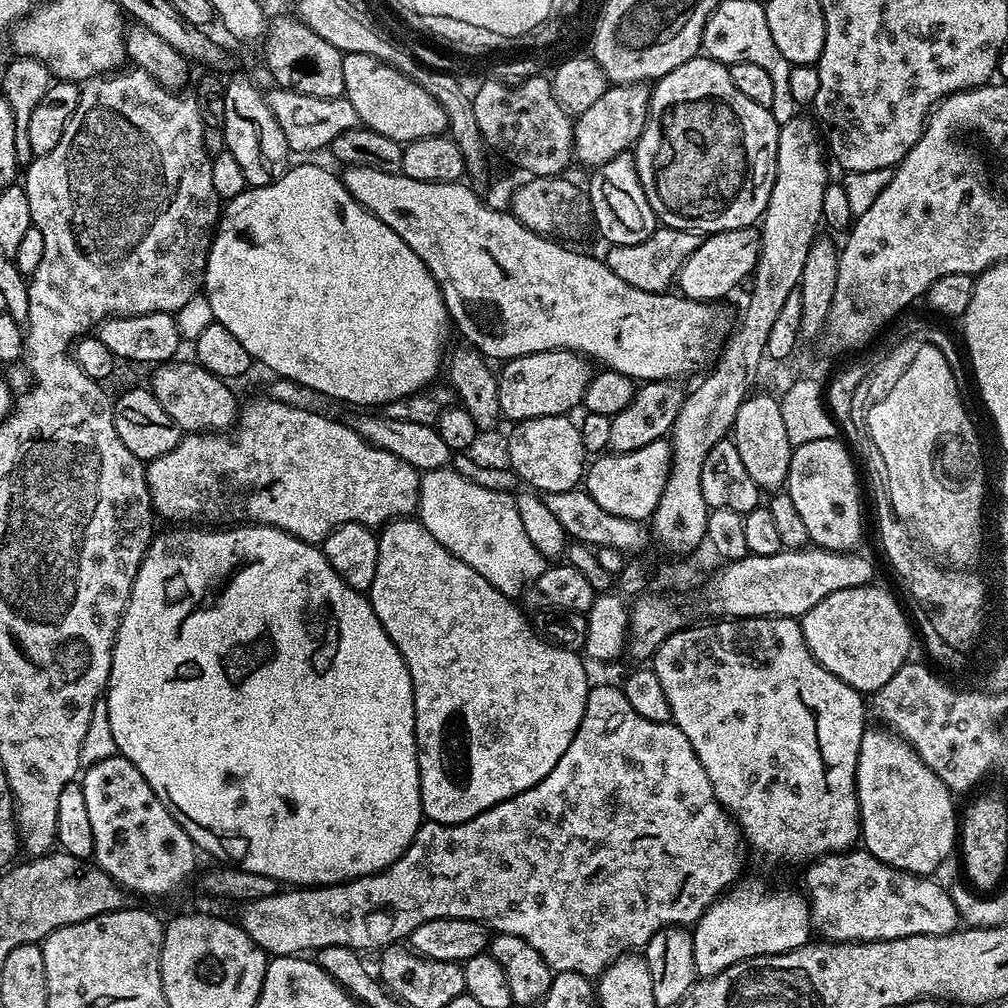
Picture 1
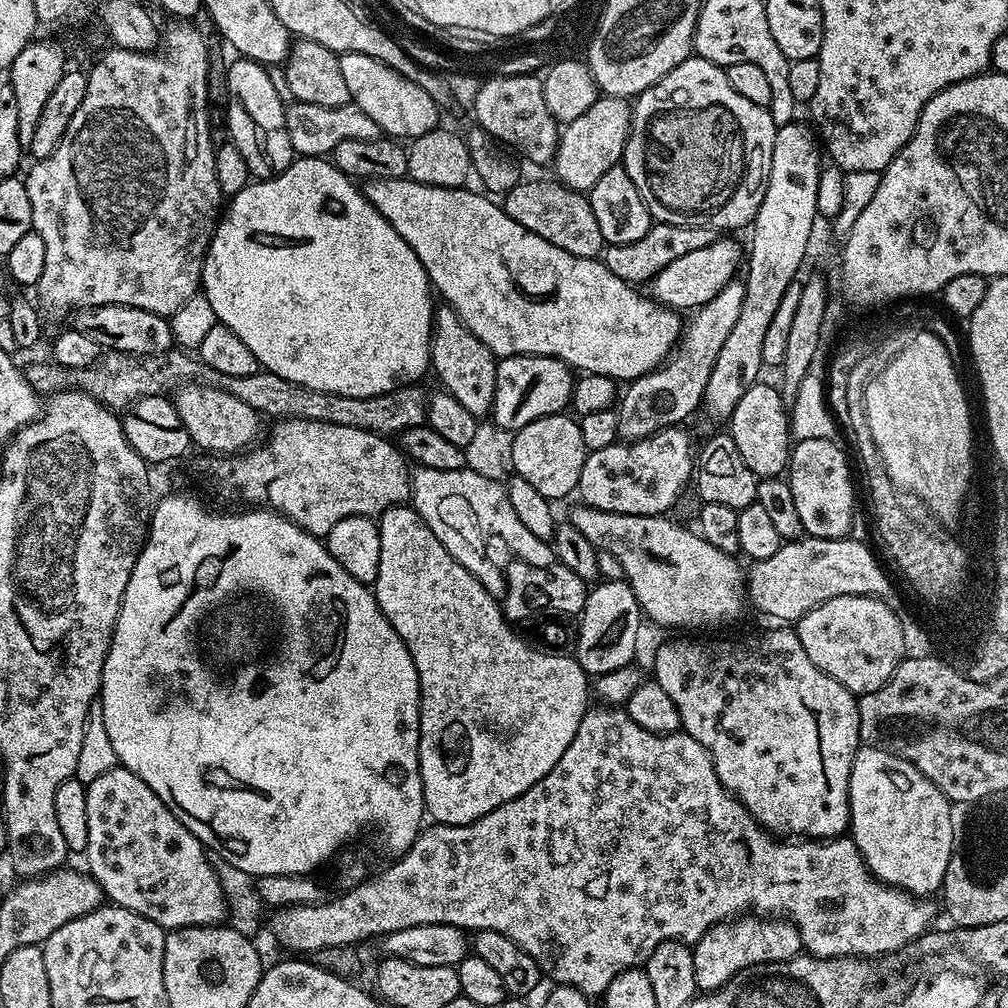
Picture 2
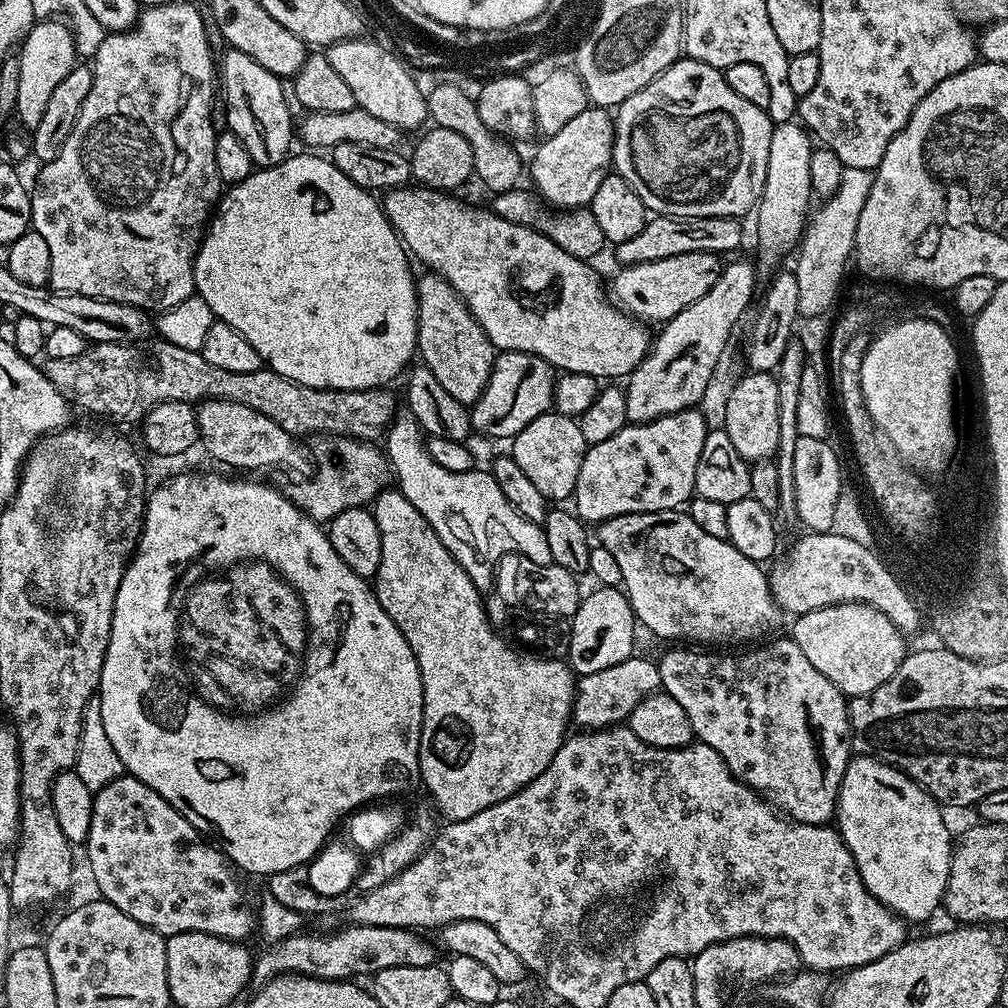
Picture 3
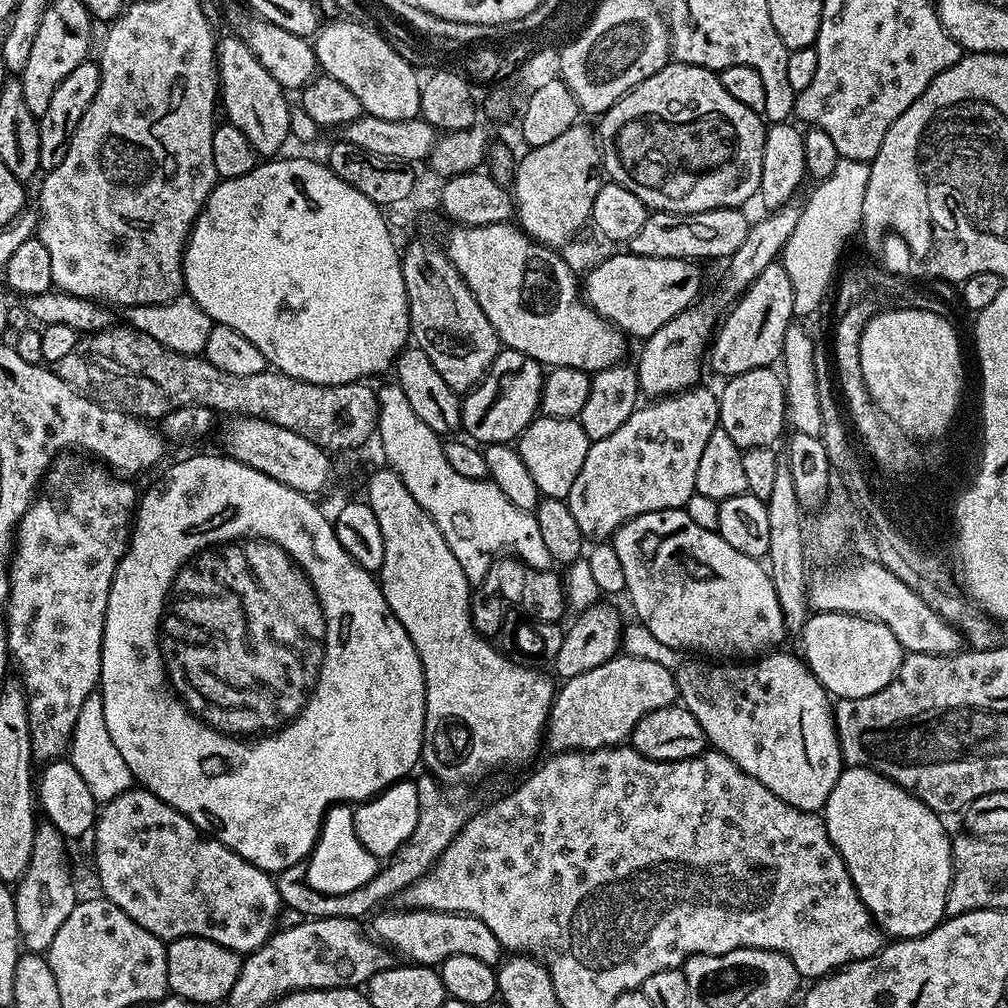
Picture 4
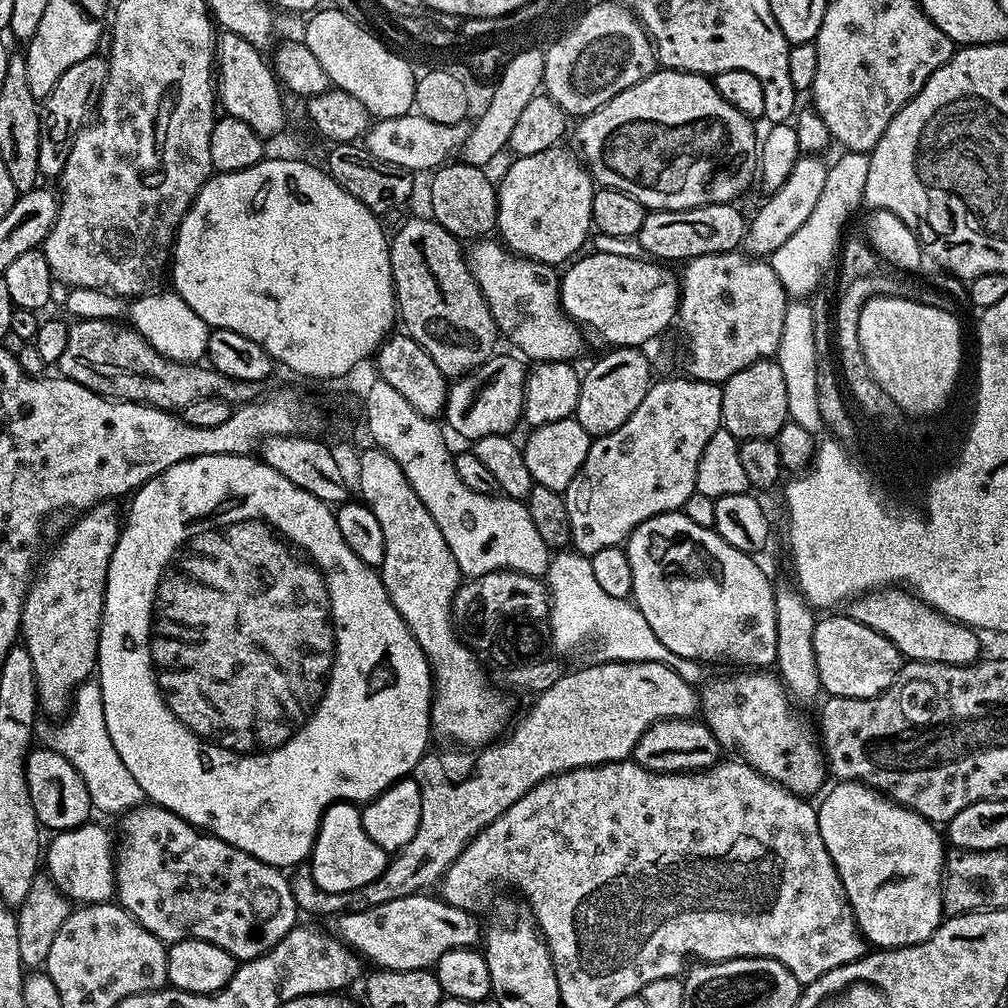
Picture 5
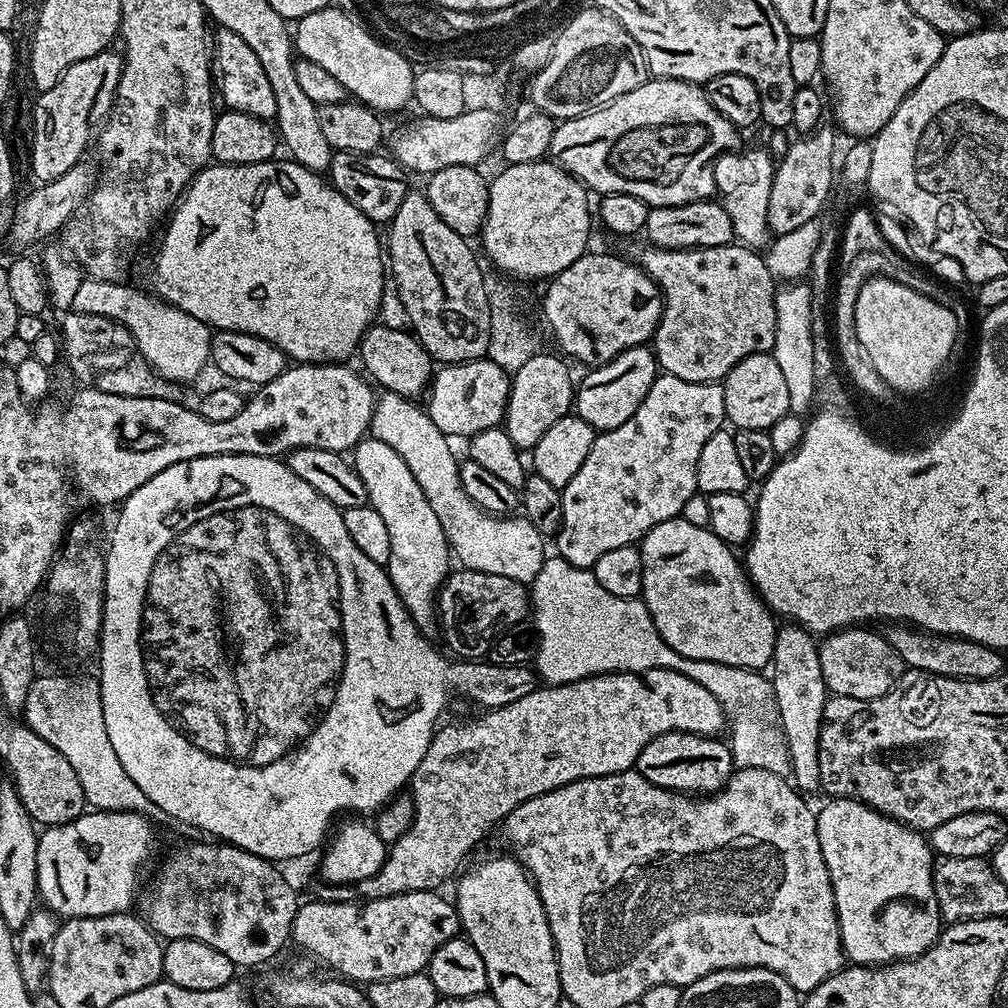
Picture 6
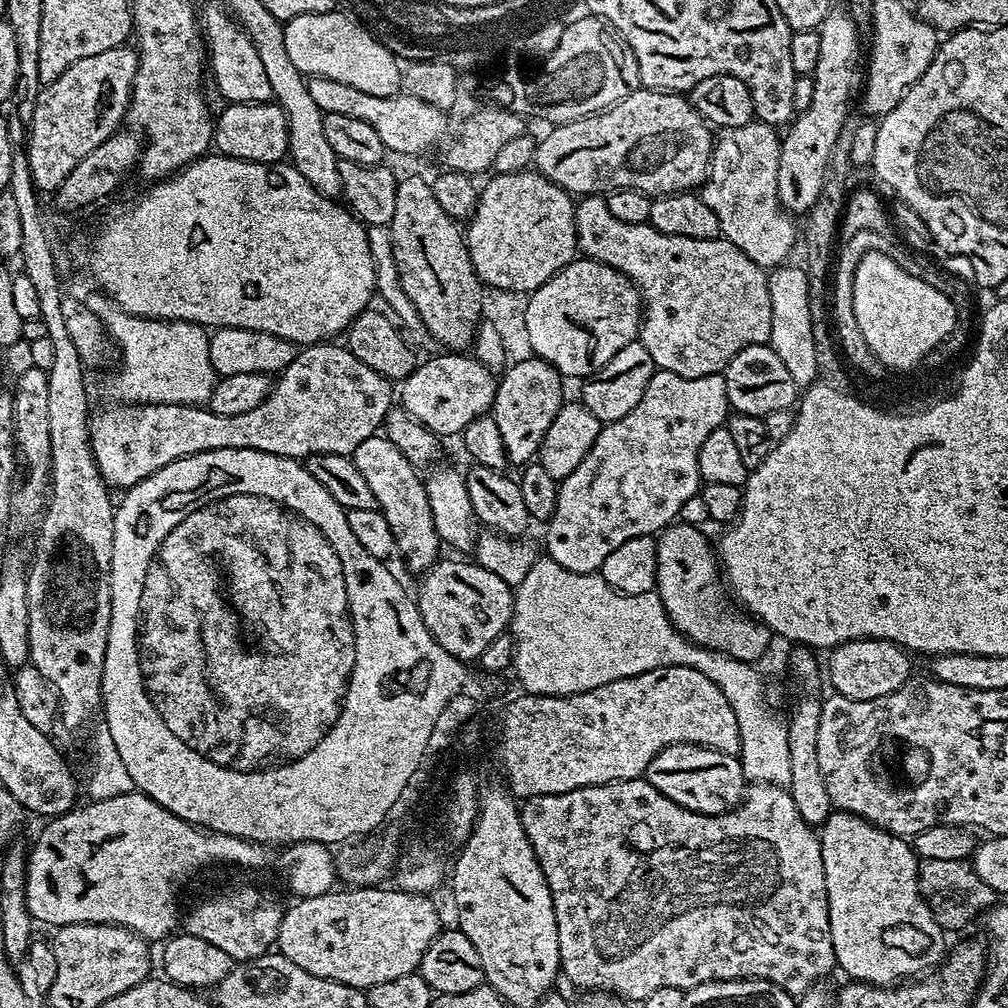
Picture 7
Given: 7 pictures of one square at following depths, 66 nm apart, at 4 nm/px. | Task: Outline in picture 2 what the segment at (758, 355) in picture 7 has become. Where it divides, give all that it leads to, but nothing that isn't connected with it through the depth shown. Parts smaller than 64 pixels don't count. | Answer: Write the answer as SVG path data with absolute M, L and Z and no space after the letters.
M757 382L750 386L734 406L730 424L730 435L734 446L738 446L738 454L742 454L742 462L750 466L757 478L780 476L789 467L789 453L794 445L790 431L790 412L775 383Z

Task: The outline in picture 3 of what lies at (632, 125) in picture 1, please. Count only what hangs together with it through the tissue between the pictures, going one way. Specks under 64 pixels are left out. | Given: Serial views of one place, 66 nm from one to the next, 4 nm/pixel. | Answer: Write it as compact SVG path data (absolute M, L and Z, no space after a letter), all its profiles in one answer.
M589 106L566 122L557 133L541 139L540 149L532 156L532 184L545 205L556 210L571 210L591 205L598 186L610 174L612 168L612 143L614 142L614 116L607 108Z

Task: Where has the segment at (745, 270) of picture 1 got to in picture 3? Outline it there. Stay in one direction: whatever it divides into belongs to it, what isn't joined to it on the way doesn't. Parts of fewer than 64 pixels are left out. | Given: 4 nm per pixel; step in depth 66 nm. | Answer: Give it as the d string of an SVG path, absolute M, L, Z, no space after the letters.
M714 252L674 254L674 258L662 258L658 262L630 264L619 269L620 273L610 280L610 299L617 308L635 316L641 322L663 322L674 318L686 306L698 302L722 271L722 260Z

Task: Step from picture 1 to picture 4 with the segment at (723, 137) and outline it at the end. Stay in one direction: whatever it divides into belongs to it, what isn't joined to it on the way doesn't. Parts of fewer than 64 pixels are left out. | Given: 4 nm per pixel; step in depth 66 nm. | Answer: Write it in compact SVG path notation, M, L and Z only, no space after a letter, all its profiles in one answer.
M669 62L664 65L662 70L658 70L650 78L646 78L639 86L625 94L617 104L610 106L608 111L599 117L599 120L600 158L607 179L613 184L621 184L626 190L630 190L630 194L634 194L650 210L657 212L705 212L715 208L740 208L751 196L755 197L760 191L765 121L762 119L761 113L750 110L750 106L742 106L742 102L736 101L728 93L726 86L722 86L719 75L713 69L693 64Z

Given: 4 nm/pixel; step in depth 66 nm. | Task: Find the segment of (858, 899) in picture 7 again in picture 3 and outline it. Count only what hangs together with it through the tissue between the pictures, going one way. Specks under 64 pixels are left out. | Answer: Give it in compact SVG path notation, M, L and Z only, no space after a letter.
M871 754L853 755L846 774L842 774L835 827L858 866L866 890L905 922L928 920L941 907L954 843L944 812L921 784Z

